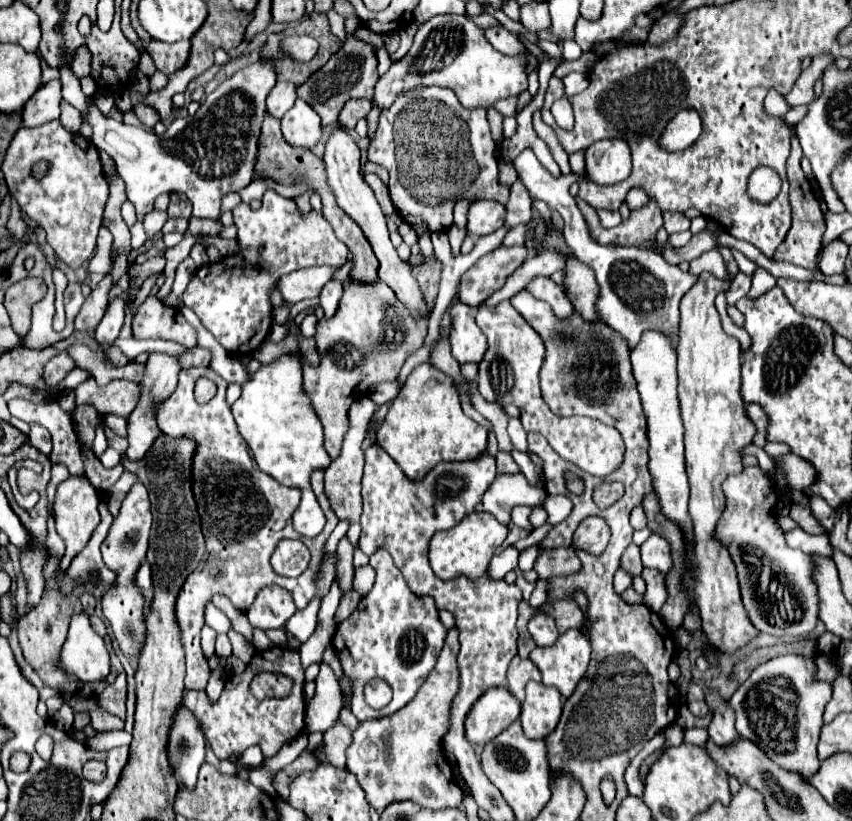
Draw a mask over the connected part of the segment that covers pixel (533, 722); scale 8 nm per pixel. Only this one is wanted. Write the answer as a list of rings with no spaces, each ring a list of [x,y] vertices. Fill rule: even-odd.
[[[530,681],[526,685],[526,699],[522,703],[522,729],[530,739],[546,739],[556,727],[562,713],[562,695],[556,687]]]

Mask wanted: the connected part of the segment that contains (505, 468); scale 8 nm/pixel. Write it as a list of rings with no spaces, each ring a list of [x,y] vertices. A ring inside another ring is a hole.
[[[498,451],[496,465],[498,465],[498,473],[518,473],[520,471],[508,451]]]

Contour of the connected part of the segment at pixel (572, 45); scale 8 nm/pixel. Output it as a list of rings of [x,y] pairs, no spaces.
[[[568,39],[568,43],[562,43],[562,55],[564,59],[578,59],[582,55],[582,49],[574,39]]]

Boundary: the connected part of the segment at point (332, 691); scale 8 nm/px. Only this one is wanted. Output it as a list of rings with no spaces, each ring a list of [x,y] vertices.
[[[320,663],[320,675],[316,679],[316,695],[306,709],[308,731],[328,731],[342,709],[342,691],[338,679],[328,663]]]

